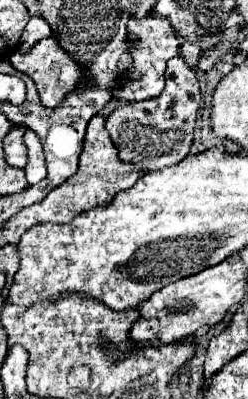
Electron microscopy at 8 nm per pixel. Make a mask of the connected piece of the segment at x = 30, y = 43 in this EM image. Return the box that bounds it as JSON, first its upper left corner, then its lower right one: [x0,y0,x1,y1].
[17,16,51,54]

